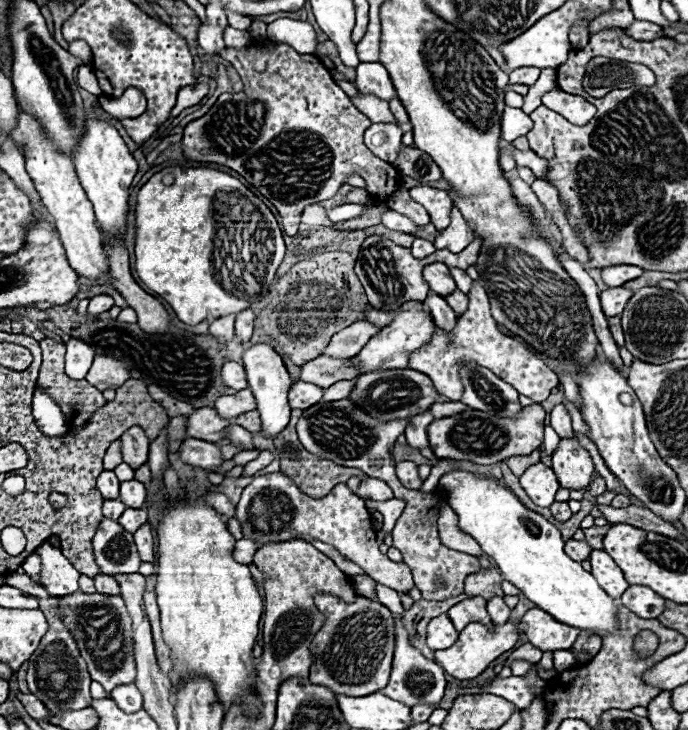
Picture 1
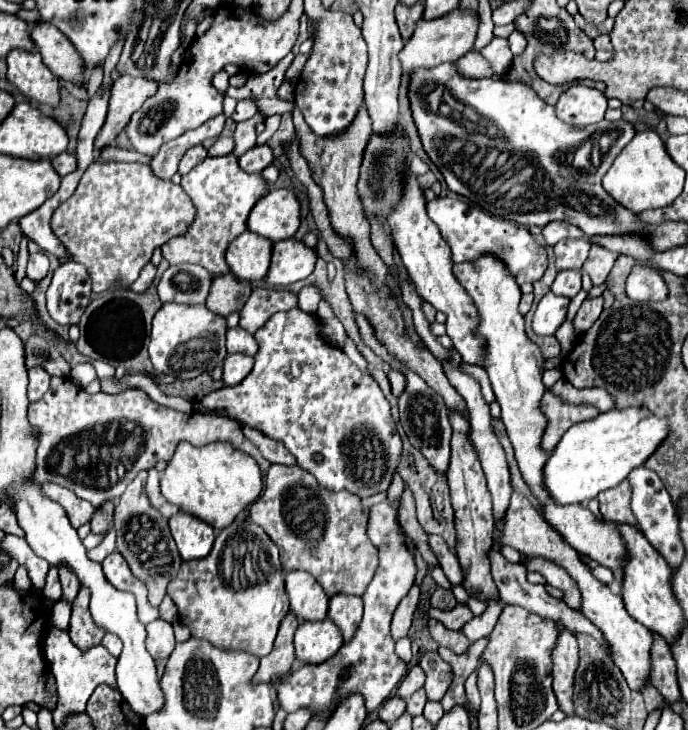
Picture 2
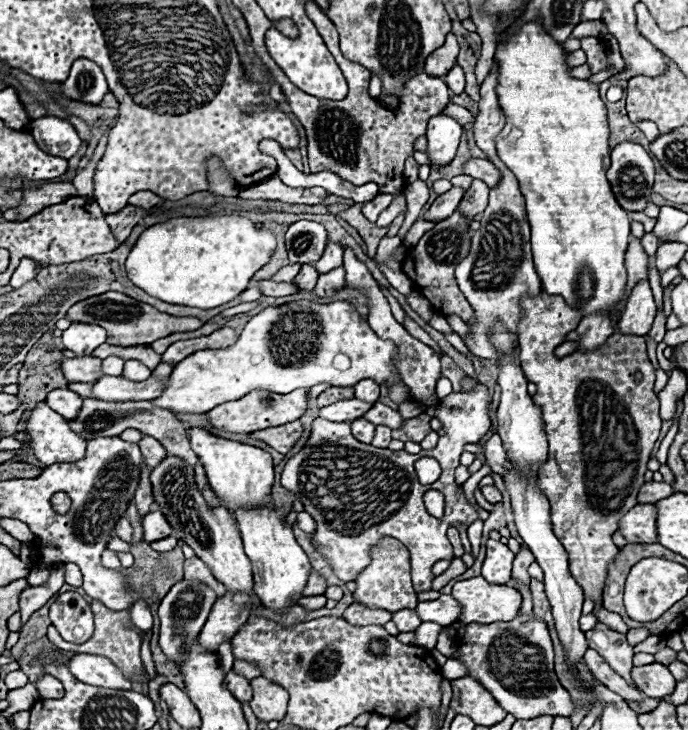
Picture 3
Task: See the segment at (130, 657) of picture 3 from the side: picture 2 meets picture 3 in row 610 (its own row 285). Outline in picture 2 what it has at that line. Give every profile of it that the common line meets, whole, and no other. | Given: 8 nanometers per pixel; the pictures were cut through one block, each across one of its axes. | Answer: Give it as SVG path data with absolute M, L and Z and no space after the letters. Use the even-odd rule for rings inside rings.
M94 160L82 174L76 192L56 208L50 226L52 230L56 230L56 238L64 244L70 260L88 268L94 292L100 294L112 288L116 282L120 282L122 288L128 288L138 278L142 268L150 262L154 250L164 246L168 240L184 234L192 224L192 218L196 218L196 208L192 206L188 194L172 182L158 180L146 164Z

